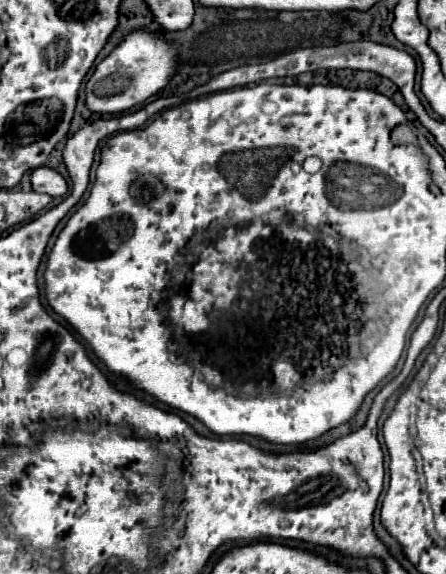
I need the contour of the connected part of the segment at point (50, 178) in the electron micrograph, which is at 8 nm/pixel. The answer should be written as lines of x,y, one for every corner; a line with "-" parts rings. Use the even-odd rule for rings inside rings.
38,167
32,171
32,187
36,193
48,193
52,197
62,197
68,191
64,177
48,167

